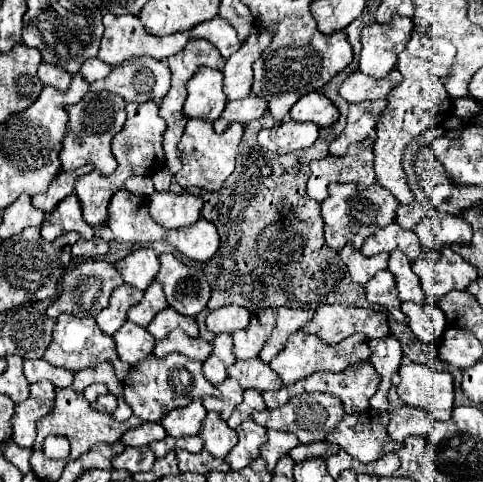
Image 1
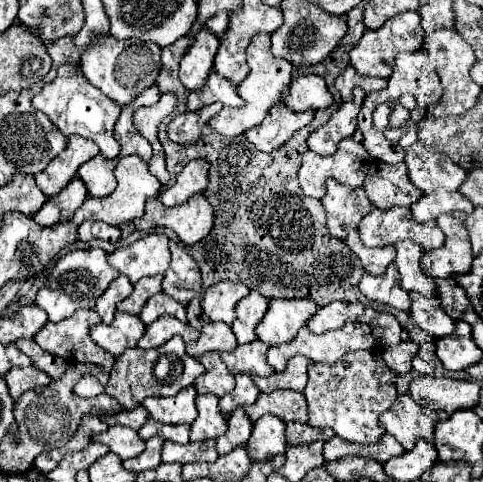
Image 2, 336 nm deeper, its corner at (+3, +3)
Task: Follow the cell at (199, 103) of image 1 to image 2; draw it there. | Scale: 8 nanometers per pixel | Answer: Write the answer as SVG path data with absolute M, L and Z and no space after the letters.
M202 29L196 35L194 45L186 51L186 55L180 61L180 81L186 89L198 91L204 87L206 79L212 73L212 63L218 47L220 39L208 29Z

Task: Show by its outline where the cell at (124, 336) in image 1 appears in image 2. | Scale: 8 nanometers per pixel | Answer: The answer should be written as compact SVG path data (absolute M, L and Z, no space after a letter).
M116 313L116 319L112 325L94 325L90 329L92 339L96 345L102 345L112 355L122 355L126 349L134 347L138 339L144 335L144 323L140 317L130 313Z

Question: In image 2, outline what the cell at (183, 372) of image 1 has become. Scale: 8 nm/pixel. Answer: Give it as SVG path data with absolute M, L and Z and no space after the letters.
M172 337L168 343L156 347L156 349L140 349L134 347L130 351L124 351L120 357L116 357L116 363L110 371L110 381L106 385L106 393L114 397L124 409L132 411L136 409L142 399L146 397L170 397L176 395L180 389L192 385L196 377L202 375L200 361L192 359L186 349L182 337Z

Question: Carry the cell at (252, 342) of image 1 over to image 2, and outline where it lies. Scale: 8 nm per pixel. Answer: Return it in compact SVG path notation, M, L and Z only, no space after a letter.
M250 291L244 299L238 301L236 307L236 321L232 323L232 331L238 343L252 343L256 339L256 325L264 319L268 309L268 299L262 297L258 291Z

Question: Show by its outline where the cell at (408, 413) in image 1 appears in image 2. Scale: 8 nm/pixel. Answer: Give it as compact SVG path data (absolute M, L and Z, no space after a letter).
M398 395L392 407L380 415L380 427L396 437L396 441L400 441L408 451L410 447L414 447L414 441L418 437L434 441L434 427L440 419L446 417L446 413L430 411L428 407L414 403L410 395Z

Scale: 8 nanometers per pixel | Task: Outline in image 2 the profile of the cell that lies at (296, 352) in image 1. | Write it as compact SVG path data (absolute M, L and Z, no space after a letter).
M360 321L346 323L344 327L340 327L336 331L326 331L326 333L320 333L320 335L314 335L314 333L308 331L308 327L302 327L298 331L298 335L294 337L294 341L290 341L288 345L268 349L268 363L274 367L274 371L284 371L288 361L296 355L304 355L304 357L312 359L314 363L336 363L346 353L354 353L354 351L360 351L360 349L372 349L374 345L376 345L376 341L370 333L370 327L366 323L360 323Z

